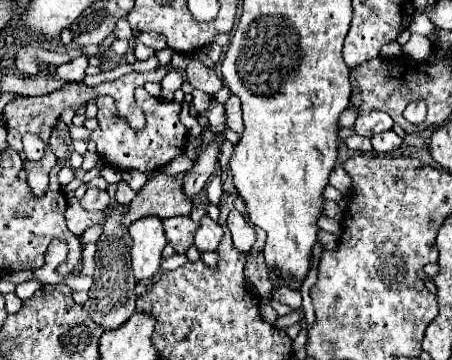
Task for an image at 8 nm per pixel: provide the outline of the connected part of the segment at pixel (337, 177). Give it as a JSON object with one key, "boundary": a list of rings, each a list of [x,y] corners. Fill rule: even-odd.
{"boundary":[[[338,165],[338,167],[334,167],[334,171],[330,173],[330,185],[336,187],[342,195],[348,195],[348,193],[350,193],[350,187],[352,187],[352,179],[350,179],[350,175]]]}

